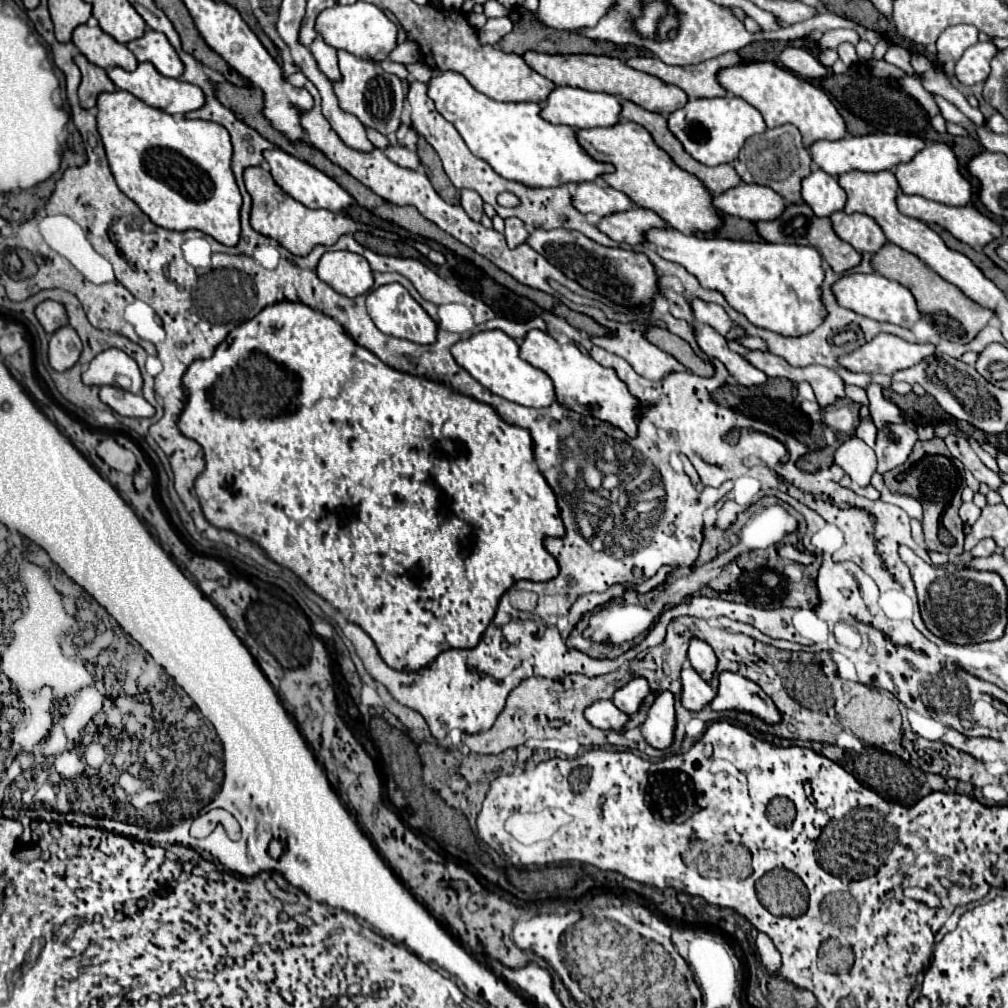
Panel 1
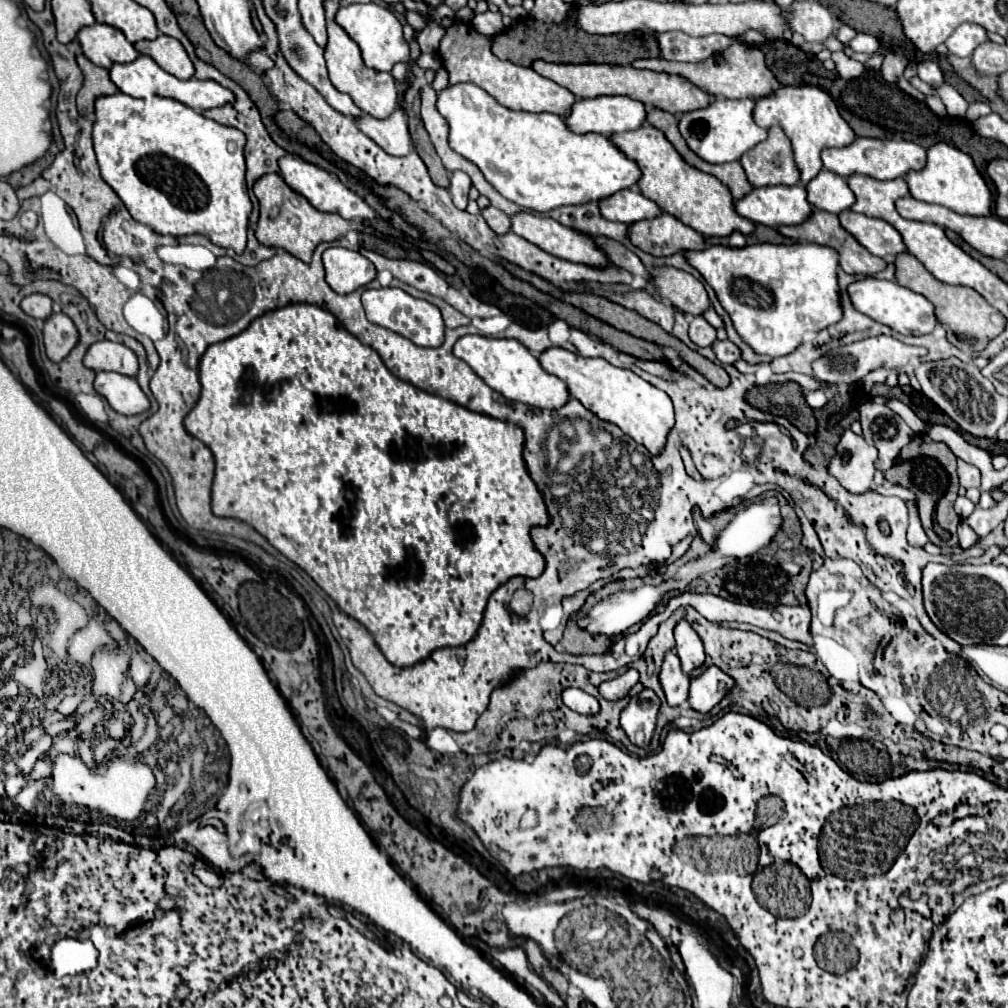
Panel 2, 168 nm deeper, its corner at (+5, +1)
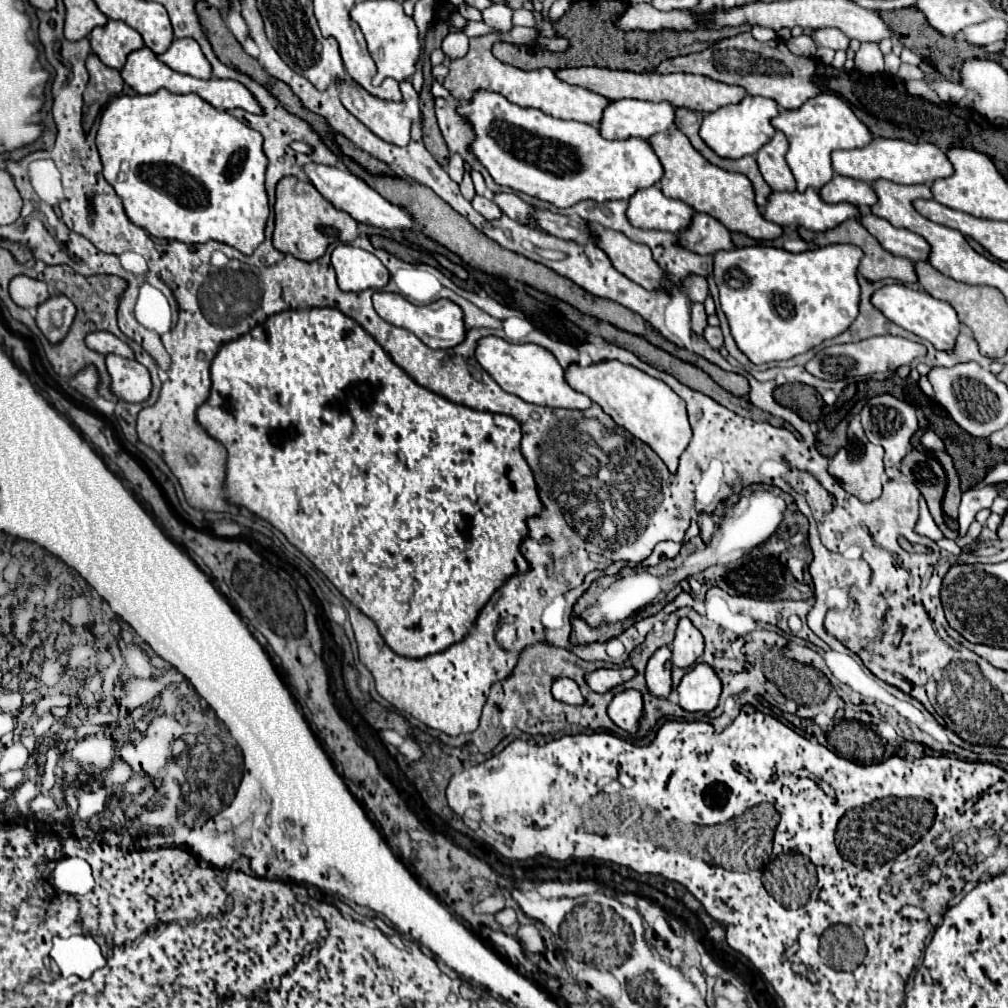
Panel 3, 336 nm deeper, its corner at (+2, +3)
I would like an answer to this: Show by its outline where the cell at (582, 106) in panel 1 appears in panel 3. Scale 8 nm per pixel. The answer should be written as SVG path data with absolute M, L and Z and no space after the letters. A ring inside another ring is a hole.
M619 99L611 101L603 109L599 121L599 133L605 139L647 139L673 125L675 107L667 101L651 103L641 99Z

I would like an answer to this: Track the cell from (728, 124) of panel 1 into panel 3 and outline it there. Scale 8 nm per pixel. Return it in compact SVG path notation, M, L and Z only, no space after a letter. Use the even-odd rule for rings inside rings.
M747 95L743 101L735 105L725 105L717 111L705 113L699 135L707 143L707 147L711 147L719 157L741 159L745 155L755 155L775 135L771 119L777 113L779 113L779 107L773 99Z

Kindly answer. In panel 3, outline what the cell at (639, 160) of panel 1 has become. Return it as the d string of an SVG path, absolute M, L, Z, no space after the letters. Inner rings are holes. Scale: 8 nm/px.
M669 127L667 131L661 131L659 135L653 135L647 139L663 163L663 177L661 177L661 191L671 199L683 199L689 207L695 207L697 213L707 213L713 219L721 221L729 231L745 233L753 239L769 241L781 235L781 227L763 219L759 213L755 199L753 199L753 187L751 181L741 173L729 173L715 165L711 165L707 159L699 155L699 151L693 149L689 139L677 129Z

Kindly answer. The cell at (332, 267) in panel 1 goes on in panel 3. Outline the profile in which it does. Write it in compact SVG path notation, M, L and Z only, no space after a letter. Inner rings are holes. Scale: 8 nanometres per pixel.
M339 245L331 253L337 283L343 291L383 289L389 281L387 267L369 251L353 245Z

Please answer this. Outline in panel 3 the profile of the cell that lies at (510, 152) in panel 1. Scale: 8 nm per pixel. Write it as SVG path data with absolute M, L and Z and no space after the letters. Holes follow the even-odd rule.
M477 89L469 101L457 103L457 113L473 129L473 141L467 145L467 151L481 161L481 165L489 171L497 185L511 187L513 191L537 197L559 209L571 207L587 199L599 203L609 199L629 199L637 189L655 185L663 175L663 167L647 141L643 139L609 141L603 139L597 127L593 125L579 121L563 121L545 115L539 109L525 109L513 105L499 93Z

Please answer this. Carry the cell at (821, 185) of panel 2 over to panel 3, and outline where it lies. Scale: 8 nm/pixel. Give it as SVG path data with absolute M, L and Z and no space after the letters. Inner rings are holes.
M833 175L833 179L819 189L819 195L825 203L855 203L857 207L871 207L877 201L869 183L843 175Z

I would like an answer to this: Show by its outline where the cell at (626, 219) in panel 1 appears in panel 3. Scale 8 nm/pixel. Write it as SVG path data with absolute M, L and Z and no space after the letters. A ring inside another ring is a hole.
M693 213L689 227L677 233L677 245L699 255L733 249L727 227L705 213Z

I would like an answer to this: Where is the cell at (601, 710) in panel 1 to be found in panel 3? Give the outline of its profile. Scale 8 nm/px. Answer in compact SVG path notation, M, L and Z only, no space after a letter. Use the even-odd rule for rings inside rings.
M561 677L553 683L553 697L567 705L583 705L585 703L585 697L579 691L579 685L567 677Z

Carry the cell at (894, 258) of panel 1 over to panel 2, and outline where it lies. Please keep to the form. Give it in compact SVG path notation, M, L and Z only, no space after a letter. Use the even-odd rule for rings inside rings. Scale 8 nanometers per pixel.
M900 253L896 257L896 281L902 287L912 289L914 293L924 295L928 301L934 303L936 307L936 317L940 321L940 325L946 329L948 333L948 341L952 345L956 345L958 349L962 349L964 353L980 353L988 347L988 343L998 337L1004 329L1006 329L1006 317L996 311L980 293L976 293L970 287L962 287L962 285L946 285L942 281L938 281L914 255Z

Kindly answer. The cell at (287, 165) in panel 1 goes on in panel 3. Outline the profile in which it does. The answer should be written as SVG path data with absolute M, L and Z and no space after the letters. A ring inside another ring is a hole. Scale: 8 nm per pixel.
M317 163L305 165L303 171L309 177L309 181L313 183L313 187L335 209L341 209L341 211L349 213L355 221L365 223L365 225L373 225L373 227L379 227L379 229L411 229L413 227L413 219L411 219L411 215L405 209L401 209L401 207L389 203L387 199L383 199L365 181L361 181L355 175L351 175L349 171L343 171L343 169L337 169L337 167L329 167L329 165L317 165Z

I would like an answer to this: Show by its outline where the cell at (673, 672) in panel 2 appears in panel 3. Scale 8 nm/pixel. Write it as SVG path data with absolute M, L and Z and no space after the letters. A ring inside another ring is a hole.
M661 647L655 651L655 655L647 663L647 687L649 693L655 697L669 697L673 691L673 681L671 681L671 649Z

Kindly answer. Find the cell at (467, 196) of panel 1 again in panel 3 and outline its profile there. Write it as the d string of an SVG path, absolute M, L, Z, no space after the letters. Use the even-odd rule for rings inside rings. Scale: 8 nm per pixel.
M457 153L449 157L449 165L447 165L445 169L447 169L447 175L449 175L455 183L461 183L463 173L465 173L465 167L463 167L463 159L461 159Z

